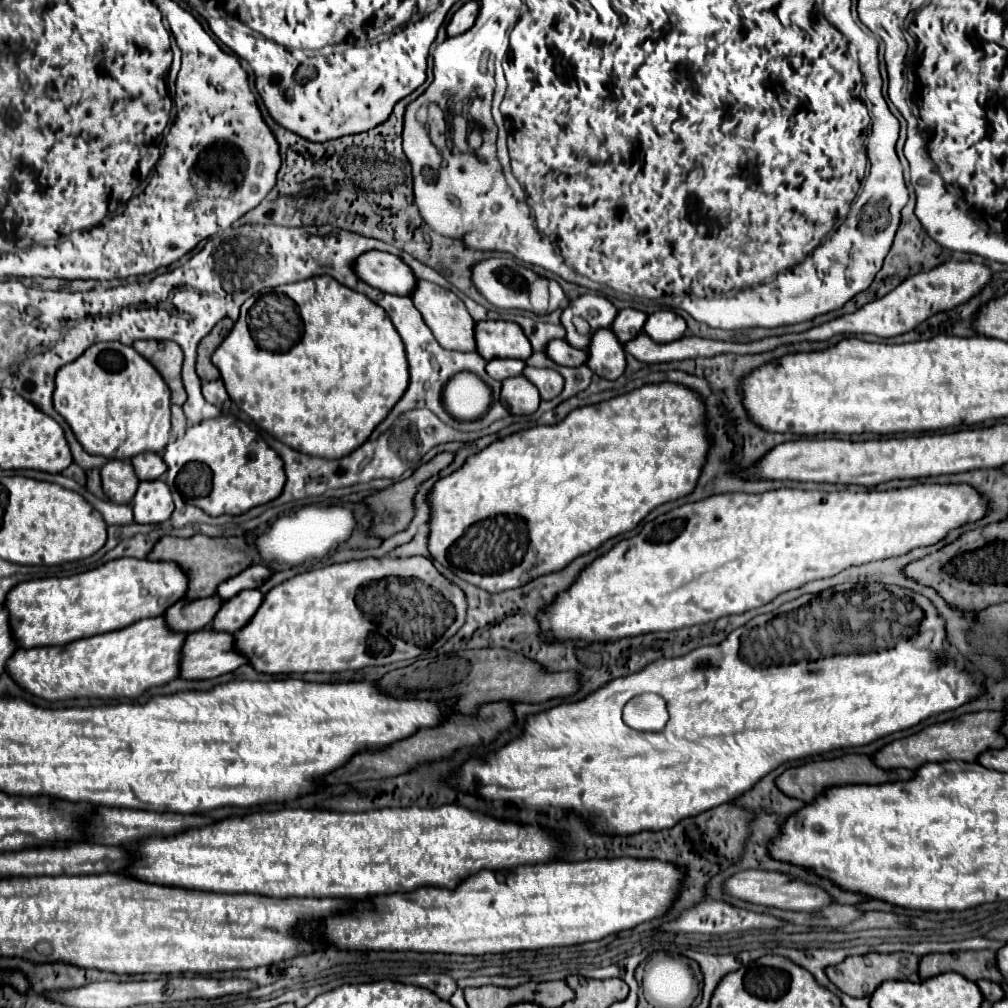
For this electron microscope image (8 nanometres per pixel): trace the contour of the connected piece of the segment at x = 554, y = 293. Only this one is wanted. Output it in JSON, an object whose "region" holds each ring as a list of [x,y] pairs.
{"region":[[[548,279],[548,289],[550,289],[550,307],[548,307],[544,313],[552,313],[552,311],[556,311],[556,309],[566,301],[566,295],[564,295],[562,287],[558,285],[558,281]]]}

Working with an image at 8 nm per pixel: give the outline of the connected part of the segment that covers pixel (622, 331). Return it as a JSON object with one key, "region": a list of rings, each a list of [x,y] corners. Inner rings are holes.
{"region":[[[622,309],[612,325],[612,331],[620,339],[620,343],[628,343],[634,339],[634,335],[642,333],[646,323],[646,315],[636,309]]]}

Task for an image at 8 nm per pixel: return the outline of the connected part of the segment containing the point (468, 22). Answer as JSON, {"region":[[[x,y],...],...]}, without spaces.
{"region":[[[476,1],[464,3],[464,5],[452,15],[450,23],[446,25],[448,37],[454,37],[454,35],[460,35],[460,33],[468,31],[468,29],[474,25],[476,15],[478,15],[478,3],[476,3]]]}

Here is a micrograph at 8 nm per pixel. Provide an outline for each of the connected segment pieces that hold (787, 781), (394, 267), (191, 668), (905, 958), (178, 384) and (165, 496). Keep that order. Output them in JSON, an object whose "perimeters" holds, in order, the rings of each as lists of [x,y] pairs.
{"perimeters":[[[[844,755],[838,759],[822,759],[822,761],[812,761],[804,763],[792,769],[786,769],[778,779],[776,785],[786,793],[796,799],[804,799],[806,803],[816,801],[828,787],[838,787],[838,785],[850,785],[850,783],[868,783],[868,785],[878,785],[878,783],[888,783],[894,781],[892,771],[886,771],[874,763],[870,755]]],[[[368,251],[360,255],[360,259],[356,259],[354,269],[356,273],[360,273],[360,279],[364,283],[370,283],[372,287],[392,295],[410,297],[418,283],[414,271],[392,253]]],[[[200,629],[190,633],[180,651],[180,679],[206,681],[230,673],[246,659],[234,651],[234,635]]],[[[866,953],[866,955],[854,955],[844,959],[836,967],[826,969],[828,979],[846,995],[850,997],[870,997],[874,989],[890,979],[902,979],[902,981],[920,981],[918,977],[918,957],[912,953]]],[[[134,341],[136,351],[148,359],[158,373],[164,377],[172,393],[172,403],[182,405],[186,401],[186,391],[182,385],[182,349],[172,341]]],[[[142,481],[134,495],[134,521],[136,523],[164,523],[174,511],[172,495],[166,481]]]]}

